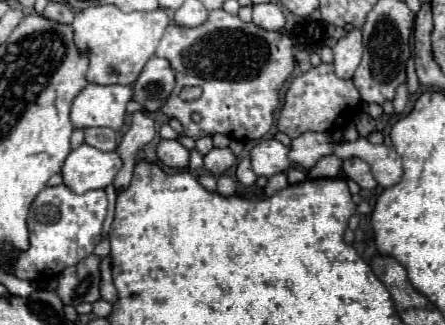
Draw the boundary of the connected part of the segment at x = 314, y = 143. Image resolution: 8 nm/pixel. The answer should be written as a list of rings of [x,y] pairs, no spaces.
[[[307,131],[307,133],[299,135],[297,139],[293,139],[291,149],[289,149],[289,159],[295,165],[311,169],[321,157],[331,155],[335,147],[337,147],[337,143],[331,133]]]

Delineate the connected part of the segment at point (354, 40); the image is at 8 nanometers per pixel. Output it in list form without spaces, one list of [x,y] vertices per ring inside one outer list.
[[[353,29],[351,33],[347,33],[345,37],[341,37],[337,41],[337,45],[333,47],[333,55],[335,55],[335,75],[339,79],[351,79],[355,69],[361,63],[361,53],[363,53],[363,43],[361,43],[361,31]]]

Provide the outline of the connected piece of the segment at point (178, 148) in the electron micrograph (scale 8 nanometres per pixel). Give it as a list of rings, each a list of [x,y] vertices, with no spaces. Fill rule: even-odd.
[[[161,139],[157,145],[157,155],[169,167],[185,169],[189,165],[189,151],[177,139]]]

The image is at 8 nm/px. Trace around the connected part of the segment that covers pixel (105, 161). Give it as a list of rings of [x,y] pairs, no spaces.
[[[79,145],[69,153],[61,167],[61,177],[65,187],[75,191],[77,195],[91,191],[91,189],[103,189],[109,183],[113,183],[115,173],[121,169],[119,155],[103,153],[91,145]]]

